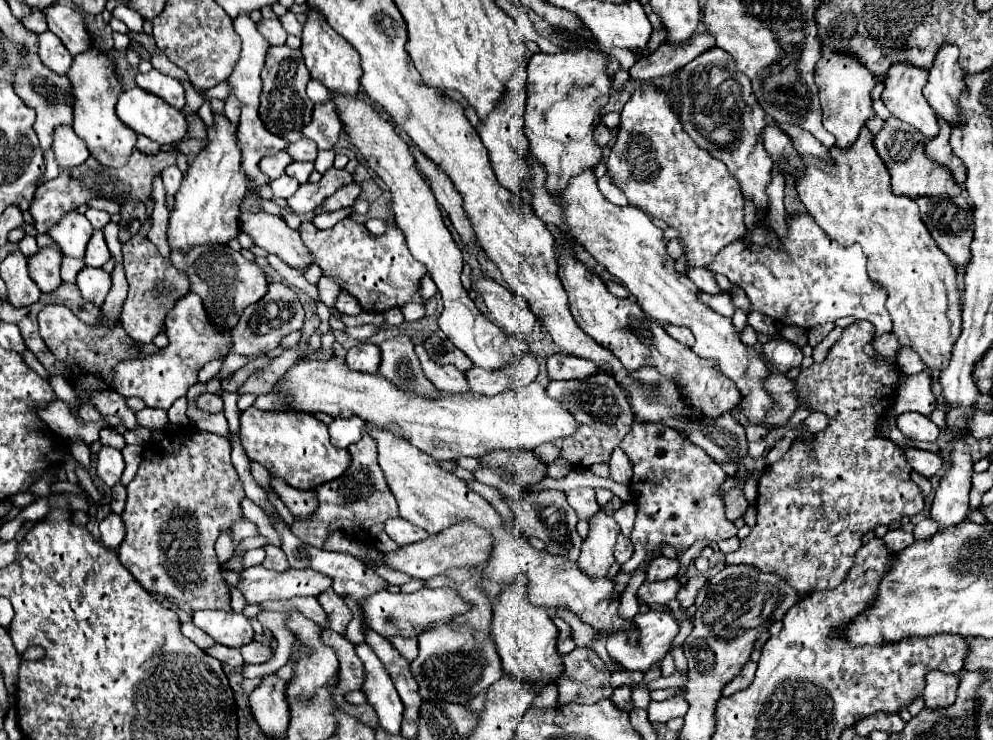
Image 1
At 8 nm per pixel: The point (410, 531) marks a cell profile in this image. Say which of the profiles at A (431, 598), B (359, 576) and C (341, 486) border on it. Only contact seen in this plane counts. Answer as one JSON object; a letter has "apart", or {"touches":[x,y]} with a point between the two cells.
{"A":"apart","B":"apart","C":{"touches":[391,517]}}

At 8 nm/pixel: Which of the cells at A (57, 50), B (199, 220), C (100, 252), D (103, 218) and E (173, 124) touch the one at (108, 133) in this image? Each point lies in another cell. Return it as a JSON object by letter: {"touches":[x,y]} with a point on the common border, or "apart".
{"A":{"touches":[70,65]},"B":"apart","C":"apart","D":"apart","E":{"touches":[120,119]}}

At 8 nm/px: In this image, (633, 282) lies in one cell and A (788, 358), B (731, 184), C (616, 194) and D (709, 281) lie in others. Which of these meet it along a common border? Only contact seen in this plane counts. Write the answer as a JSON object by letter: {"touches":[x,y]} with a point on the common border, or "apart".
{"A":{"touches":[765,359]},"B":{"touches":[640,209]},"C":{"touches":[606,197]},"D":{"touches":[694,283]}}

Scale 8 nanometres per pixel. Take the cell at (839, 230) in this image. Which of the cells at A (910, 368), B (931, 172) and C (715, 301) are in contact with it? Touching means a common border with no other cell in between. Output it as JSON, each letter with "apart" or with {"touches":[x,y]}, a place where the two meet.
{"A":{"touches":[916,353]},"B":{"touches":[888,173]},"C":"apart"}

